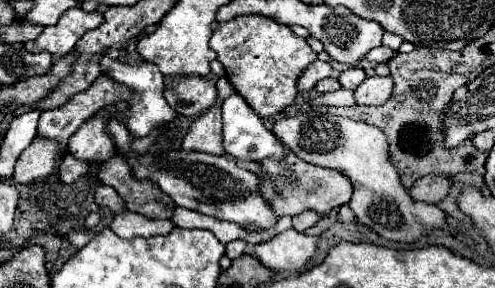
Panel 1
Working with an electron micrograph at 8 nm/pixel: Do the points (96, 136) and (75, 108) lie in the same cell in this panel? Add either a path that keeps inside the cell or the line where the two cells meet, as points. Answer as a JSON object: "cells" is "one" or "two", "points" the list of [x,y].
{"cells":"two","points":[[68,152],[70,137],[98,112]]}

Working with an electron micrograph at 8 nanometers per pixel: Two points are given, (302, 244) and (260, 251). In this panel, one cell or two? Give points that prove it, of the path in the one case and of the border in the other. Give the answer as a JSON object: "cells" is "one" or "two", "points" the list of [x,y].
{"cells":"one","points":[[281,256]]}

